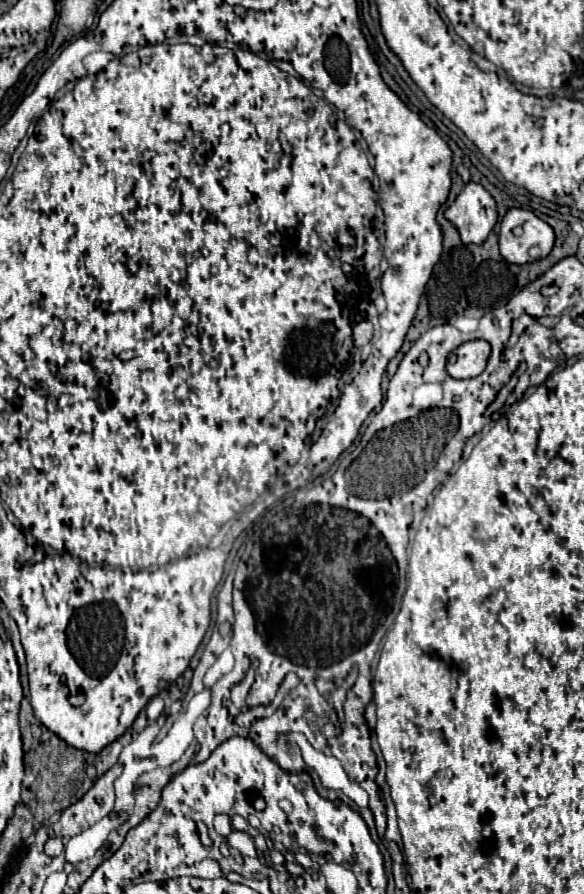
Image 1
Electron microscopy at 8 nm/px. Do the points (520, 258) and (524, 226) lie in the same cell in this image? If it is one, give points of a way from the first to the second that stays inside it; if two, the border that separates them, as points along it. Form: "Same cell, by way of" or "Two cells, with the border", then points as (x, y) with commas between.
Same cell, by way of (526, 242)

